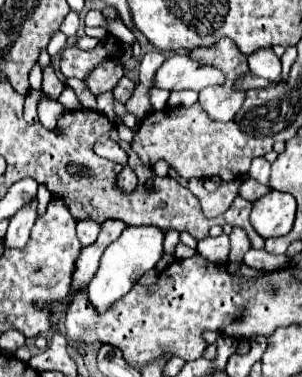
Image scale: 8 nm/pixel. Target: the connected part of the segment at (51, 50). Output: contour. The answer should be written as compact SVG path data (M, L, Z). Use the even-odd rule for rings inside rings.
M57 31L52 35L52 39L47 47L47 52L50 57L55 57L62 52L67 44L67 37L61 32Z

